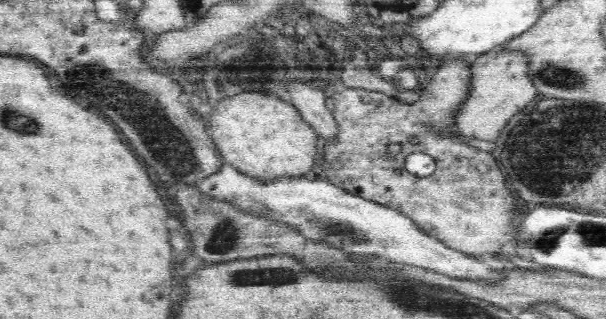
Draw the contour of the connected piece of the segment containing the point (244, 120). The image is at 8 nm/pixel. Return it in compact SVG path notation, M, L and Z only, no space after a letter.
M245 92L235 98L225 98L217 104L215 112L211 114L211 138L217 144L217 150L225 164L231 165L239 172L254 176L261 182L273 182L281 176L310 176L313 164L317 158L317 148L320 139L311 129L311 125L303 120L301 113L291 102L285 102L276 96L269 96L265 92Z

